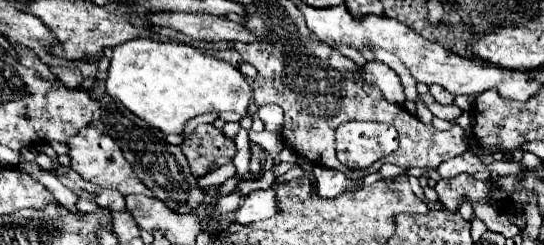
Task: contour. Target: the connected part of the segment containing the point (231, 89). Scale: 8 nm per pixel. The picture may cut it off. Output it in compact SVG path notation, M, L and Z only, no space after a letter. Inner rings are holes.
M134 38L114 46L106 90L138 118L166 134L180 134L188 120L206 112L226 110L246 116L252 98L252 86L232 64L190 44L154 38Z

